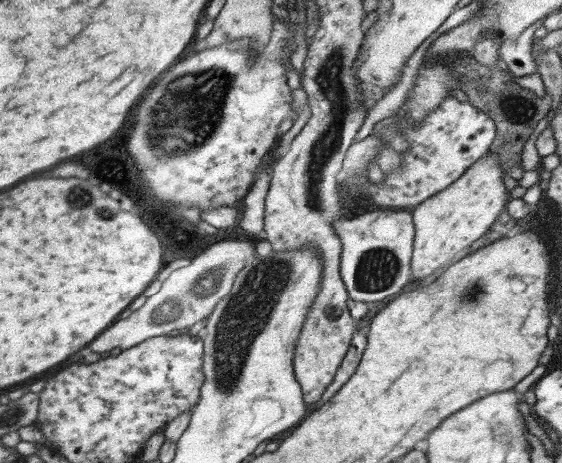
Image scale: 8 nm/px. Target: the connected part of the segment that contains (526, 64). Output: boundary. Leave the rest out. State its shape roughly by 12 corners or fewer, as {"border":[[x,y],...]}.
{"border":[[540,19],[516,39],[502,39],[498,51],[514,76],[537,71],[531,55]]}

